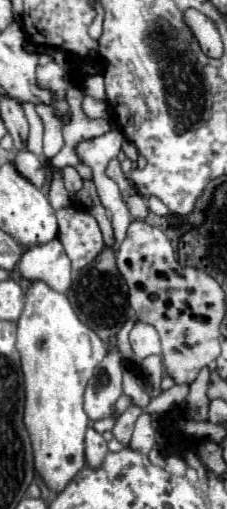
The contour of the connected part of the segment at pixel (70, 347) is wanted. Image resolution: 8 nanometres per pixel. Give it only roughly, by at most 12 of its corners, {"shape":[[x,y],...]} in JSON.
{"shape":[[26,290],[16,348],[34,466],[84,468],[82,394],[106,356],[66,294]]}

